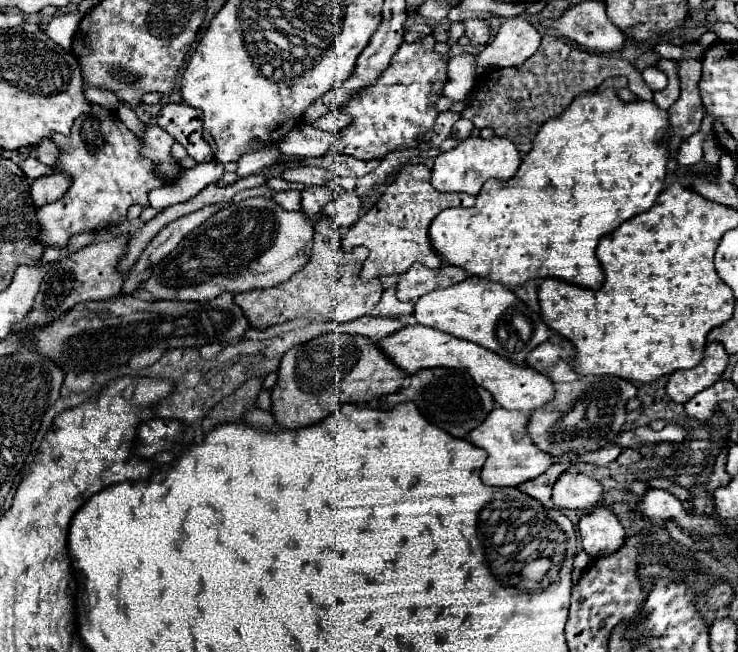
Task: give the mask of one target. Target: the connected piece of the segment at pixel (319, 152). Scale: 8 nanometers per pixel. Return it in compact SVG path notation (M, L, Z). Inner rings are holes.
M299 124L293 132L289 132L279 144L279 152L285 156L323 156L333 144L339 140L339 134L335 132L323 132L309 124Z

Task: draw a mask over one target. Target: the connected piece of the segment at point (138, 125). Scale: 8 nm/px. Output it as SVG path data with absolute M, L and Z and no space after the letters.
M121 104L119 106L119 110L117 110L117 116L135 132L135 134L139 134L139 132L143 132L143 122L135 116L135 112L131 110L131 108L127 108L125 104Z

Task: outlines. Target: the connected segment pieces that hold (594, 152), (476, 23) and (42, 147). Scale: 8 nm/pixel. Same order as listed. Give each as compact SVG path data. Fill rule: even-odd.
M607 88L607 90L597 90L593 94L581 94L571 106L569 110L555 118L549 120L541 126L539 134L533 140L533 150L523 158L521 168L517 170L517 174L503 182L503 180L487 180L483 184L481 194L477 196L477 204L473 208L447 208L443 210L429 226L429 240L431 246L435 248L435 254L439 254L443 258L443 262L463 268L469 276L479 276L479 278L489 278L495 282L501 282L505 288L515 290L523 284L527 284L529 280L545 280L545 278L557 278L557 280L565 280L569 284L581 286L581 288L591 288L591 290L599 290L603 286L603 268L595 256L595 248L599 244L599 238L603 238L605 234L611 234L619 224L623 224L625 220L649 210L657 196L663 190L663 180L665 180L665 166L667 166L667 146L663 144L665 132L667 132L669 120L667 120L667 110L661 110L655 102L631 102L625 104L617 98L617 92Z
M469 19L465 20L465 34L467 38L471 40L471 46L485 46L491 38L491 28L489 28L489 22L481 19Z
M45 138L45 140L37 146L37 158L39 158L45 166L55 168L55 166L59 164L57 156L59 156L59 146L57 146L53 140Z

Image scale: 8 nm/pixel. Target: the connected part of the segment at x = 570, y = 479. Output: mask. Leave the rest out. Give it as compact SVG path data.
M565 472L553 486L553 504L557 508L593 510L601 498L601 484L585 474Z

